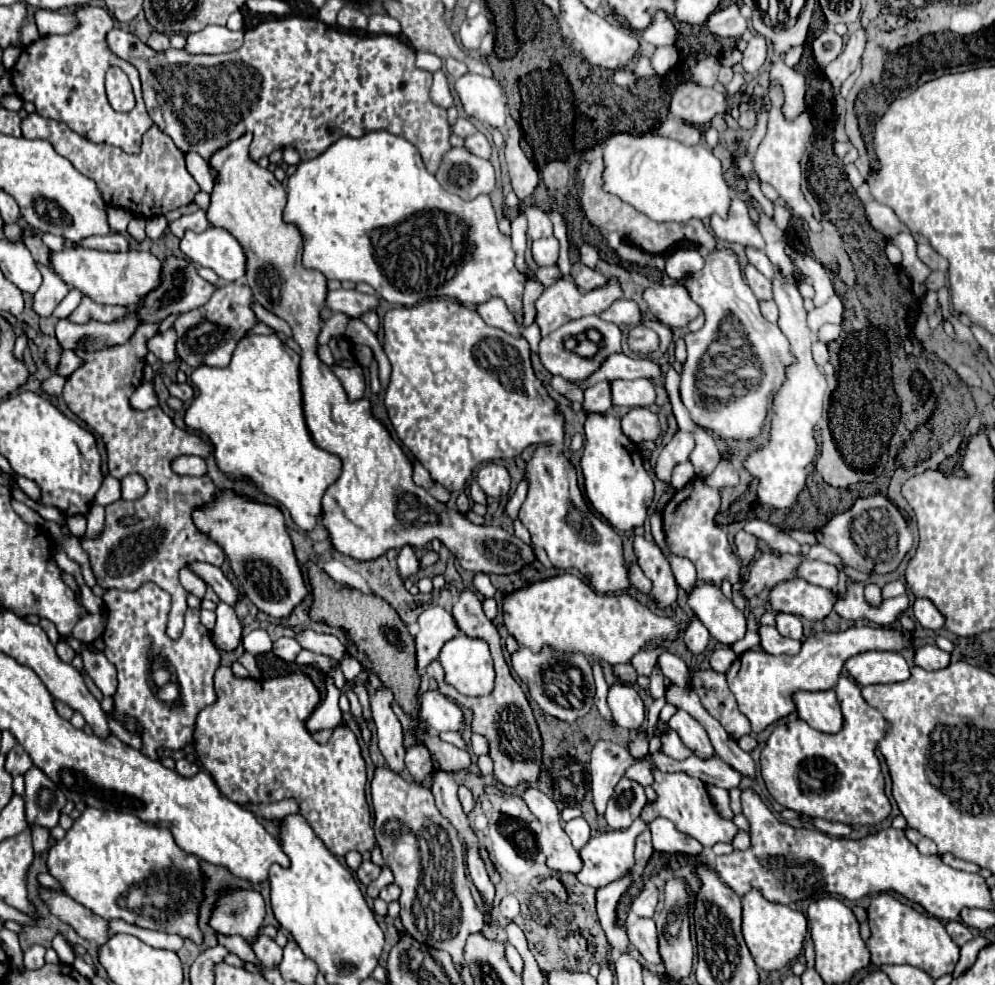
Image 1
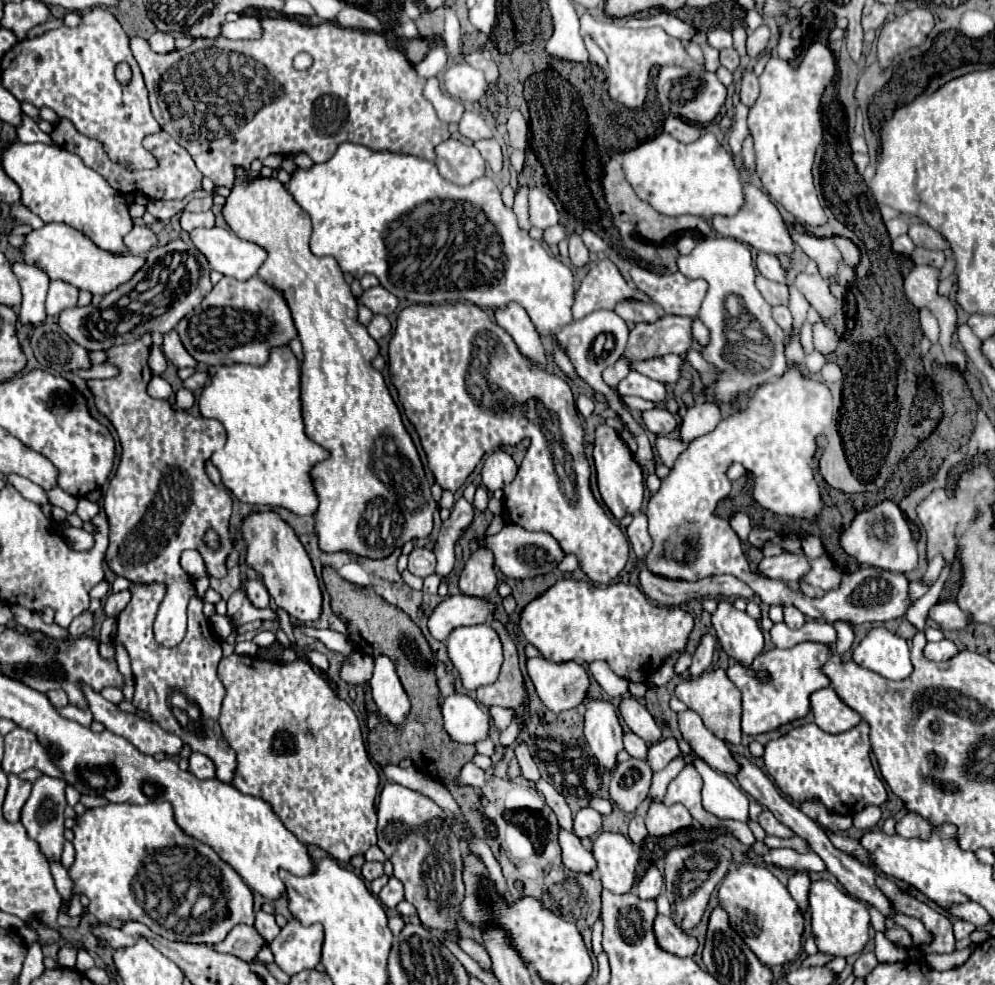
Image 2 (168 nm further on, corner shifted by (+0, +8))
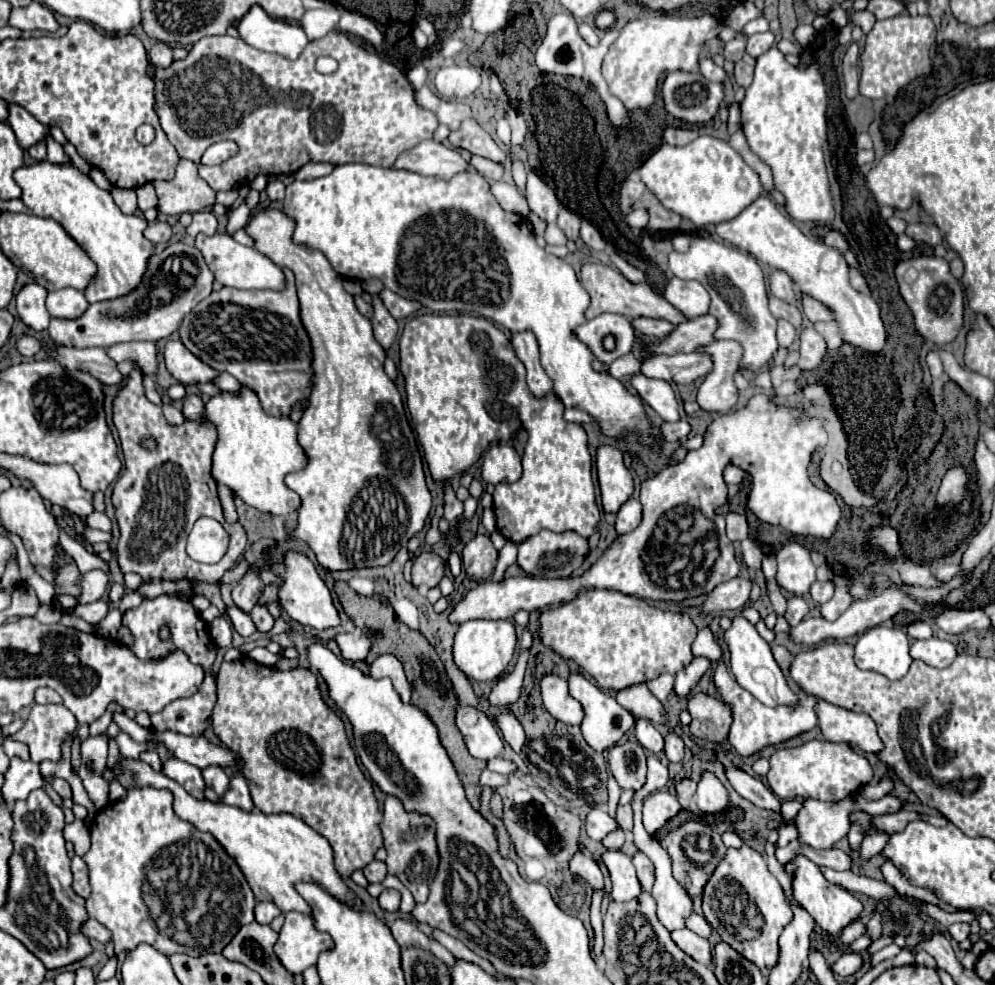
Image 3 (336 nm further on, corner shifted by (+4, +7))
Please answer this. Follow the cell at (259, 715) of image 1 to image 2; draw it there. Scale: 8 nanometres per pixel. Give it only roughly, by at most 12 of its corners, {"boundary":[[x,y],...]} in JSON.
{"boundary":[[221,659],[233,787],[341,863],[379,775],[307,659]]}

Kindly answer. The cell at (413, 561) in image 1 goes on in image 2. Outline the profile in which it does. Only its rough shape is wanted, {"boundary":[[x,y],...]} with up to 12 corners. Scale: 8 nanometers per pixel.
{"boundary":[[425,547],[409,553],[407,569],[417,577],[435,571],[435,555]]}

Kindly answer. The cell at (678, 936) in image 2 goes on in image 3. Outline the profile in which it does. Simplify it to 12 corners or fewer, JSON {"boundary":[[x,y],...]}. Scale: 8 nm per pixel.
{"boundary":[[687,928],[671,932],[693,960],[713,968],[713,948]]}

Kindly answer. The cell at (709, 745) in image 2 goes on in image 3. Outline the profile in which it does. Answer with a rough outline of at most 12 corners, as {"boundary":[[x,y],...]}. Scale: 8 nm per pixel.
{"boundary":[[729,768],[731,786],[763,810],[779,812],[779,798],[757,778]]}

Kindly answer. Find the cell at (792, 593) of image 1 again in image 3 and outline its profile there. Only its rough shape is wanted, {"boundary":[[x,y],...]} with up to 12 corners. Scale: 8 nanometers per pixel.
{"boundary":[[815,582],[811,596],[825,604],[833,598],[833,582]]}

